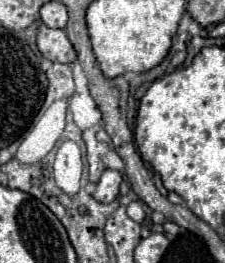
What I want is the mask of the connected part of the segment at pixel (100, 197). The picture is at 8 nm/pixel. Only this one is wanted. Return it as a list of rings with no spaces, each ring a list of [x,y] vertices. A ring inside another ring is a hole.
[[[107,169],[101,175],[99,183],[97,183],[93,199],[99,201],[99,203],[111,203],[111,201],[115,201],[117,195],[119,195],[119,185],[121,185],[121,173]]]

